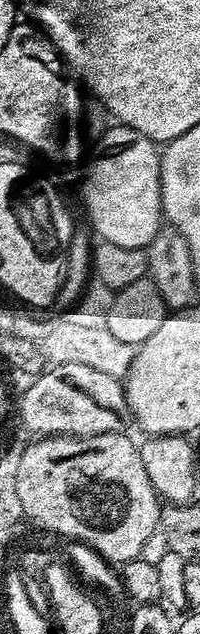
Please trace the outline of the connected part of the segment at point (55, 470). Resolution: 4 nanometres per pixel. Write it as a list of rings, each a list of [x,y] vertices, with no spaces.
[[[109,431],[102,435],[90,435],[89,437],[40,437],[33,441],[36,441],[33,445],[31,443],[25,444],[24,454],[18,468],[16,491],[23,516],[27,519],[29,517],[34,524],[41,525],[42,528],[49,529],[52,533],[61,533],[64,539],[84,542],[84,544],[93,547],[109,563],[137,560],[143,554],[140,552],[143,551],[144,544],[151,539],[152,532],[157,532],[162,508],[156,489],[150,483],[150,475],[146,475],[146,467],[142,467],[142,455],[137,442],[135,440],[132,442],[130,438],[123,437],[122,434],[115,433],[115,431]]]

